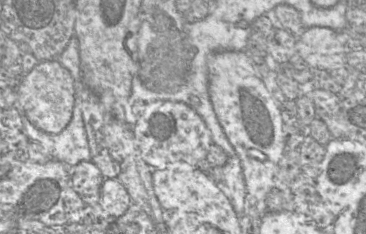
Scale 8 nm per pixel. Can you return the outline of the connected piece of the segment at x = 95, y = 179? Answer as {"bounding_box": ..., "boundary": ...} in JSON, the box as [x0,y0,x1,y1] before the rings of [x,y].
{"bounding_box":[71,160,104,205],"boundary":[[[91,160],[81,161],[71,169],[71,186],[86,205],[100,202],[101,186],[104,177]]]}

